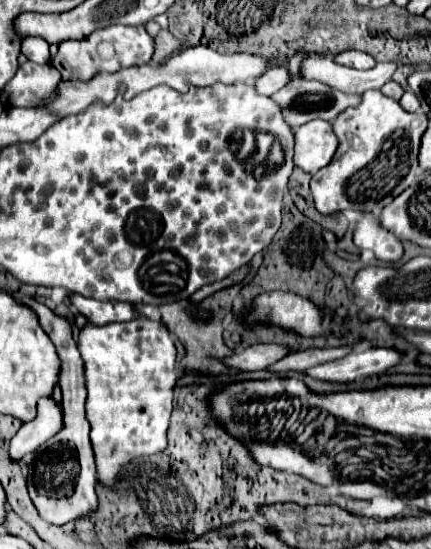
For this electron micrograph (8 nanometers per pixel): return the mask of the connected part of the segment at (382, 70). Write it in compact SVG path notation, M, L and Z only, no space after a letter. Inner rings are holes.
M305 53L299 63L297 77L307 81L319 81L331 89L347 91L361 95L369 89L381 89L393 75L399 65L393 63L377 63L369 71L357 71L343 63L337 63L329 53Z

